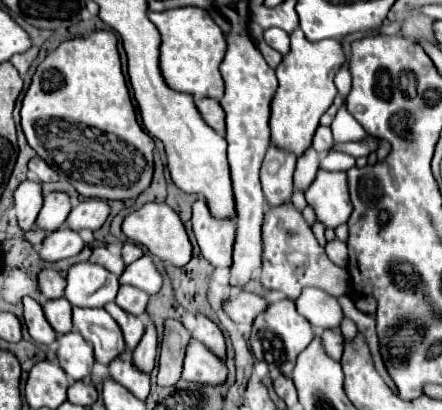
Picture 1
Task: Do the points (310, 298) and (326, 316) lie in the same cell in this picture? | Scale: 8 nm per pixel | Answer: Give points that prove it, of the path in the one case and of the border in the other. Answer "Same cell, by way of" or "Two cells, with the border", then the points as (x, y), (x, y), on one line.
Same cell, by way of (317, 310)

